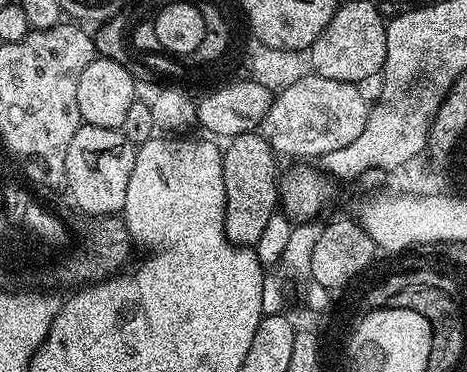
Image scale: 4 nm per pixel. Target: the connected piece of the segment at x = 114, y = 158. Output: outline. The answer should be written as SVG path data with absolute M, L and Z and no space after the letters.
M82 123L81 129L75 134L75 138L71 138L71 146L67 146L67 166L65 167L65 183L63 185L64 191L69 191L69 200L78 208L78 213L84 214L86 217L120 213L125 206L127 182L131 182L131 170L135 170L136 157L137 148L124 136L119 128L108 128L107 126L95 126L94 124Z

